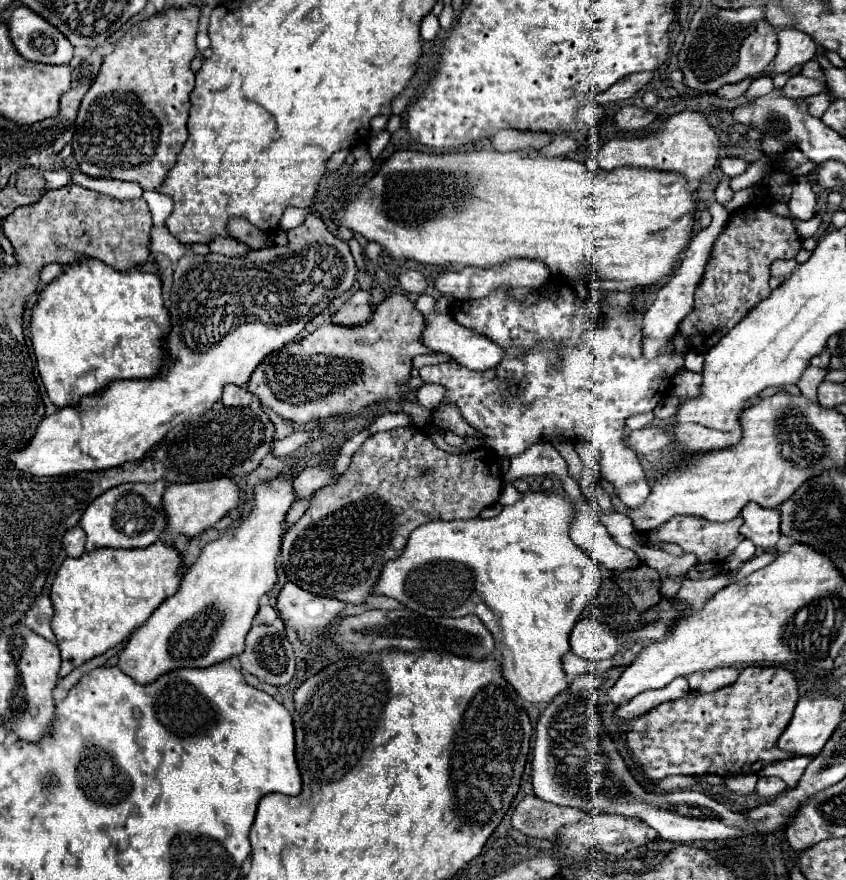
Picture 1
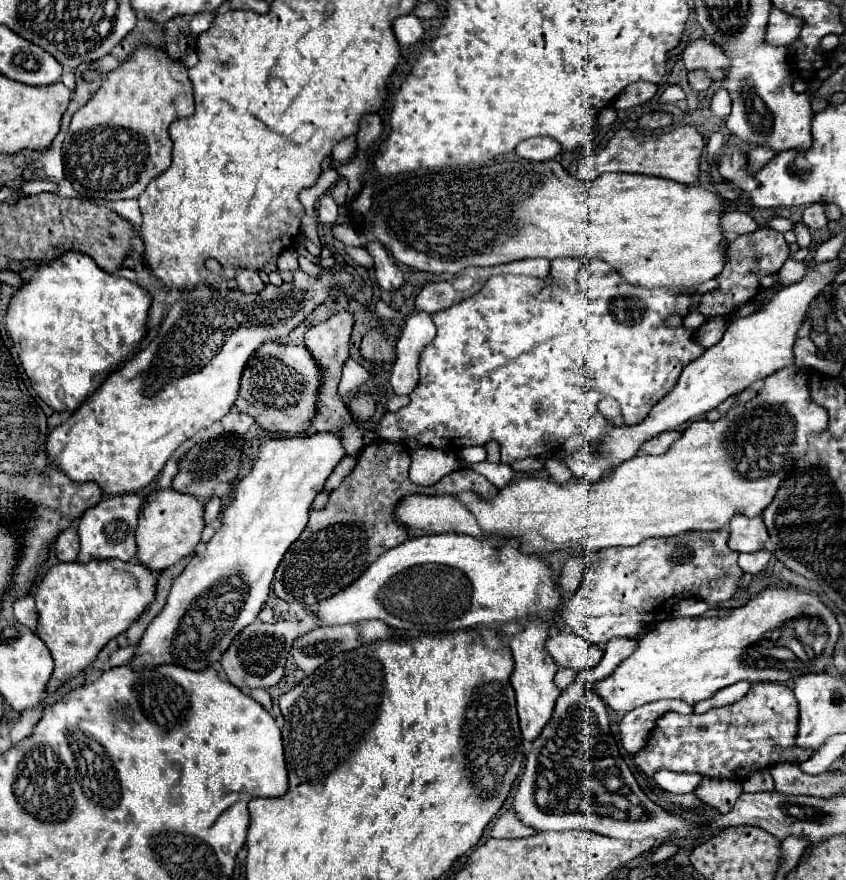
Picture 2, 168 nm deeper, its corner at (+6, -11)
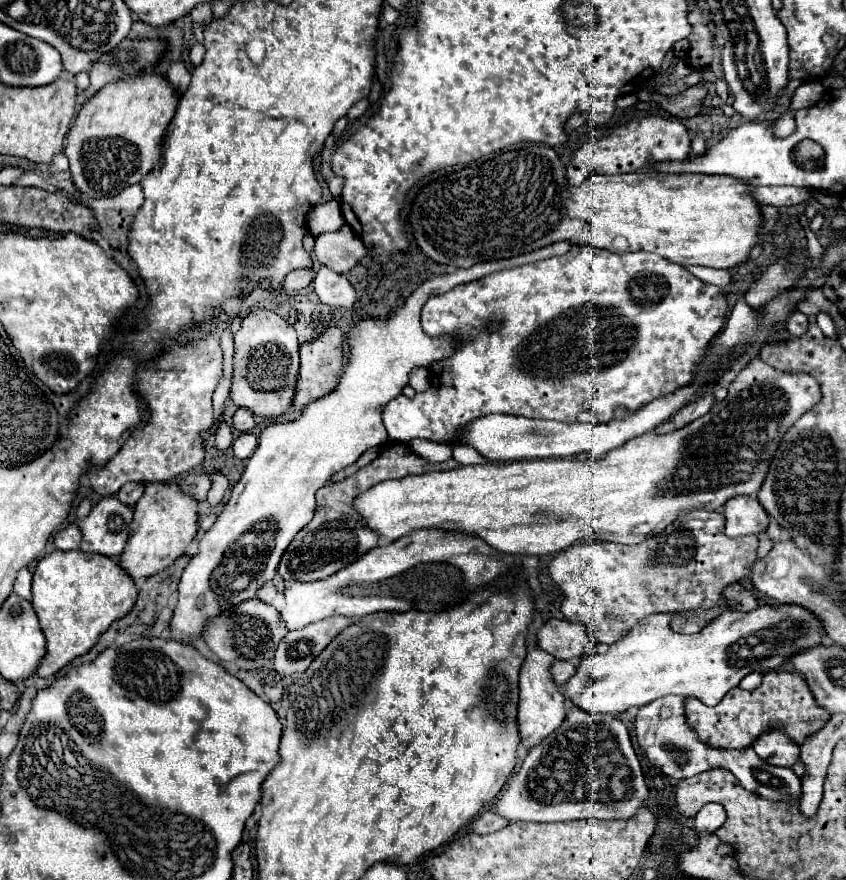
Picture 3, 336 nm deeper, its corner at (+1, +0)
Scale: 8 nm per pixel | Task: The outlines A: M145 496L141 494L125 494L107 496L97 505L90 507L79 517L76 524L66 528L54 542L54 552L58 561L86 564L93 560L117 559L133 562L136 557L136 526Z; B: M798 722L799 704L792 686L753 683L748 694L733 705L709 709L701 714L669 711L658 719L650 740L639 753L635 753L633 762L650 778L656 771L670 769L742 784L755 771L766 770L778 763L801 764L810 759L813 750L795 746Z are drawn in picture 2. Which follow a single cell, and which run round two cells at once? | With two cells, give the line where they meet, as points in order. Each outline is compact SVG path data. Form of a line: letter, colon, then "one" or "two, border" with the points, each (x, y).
A: two, border (76, 524), (79, 539), (77, 560)
B: one

